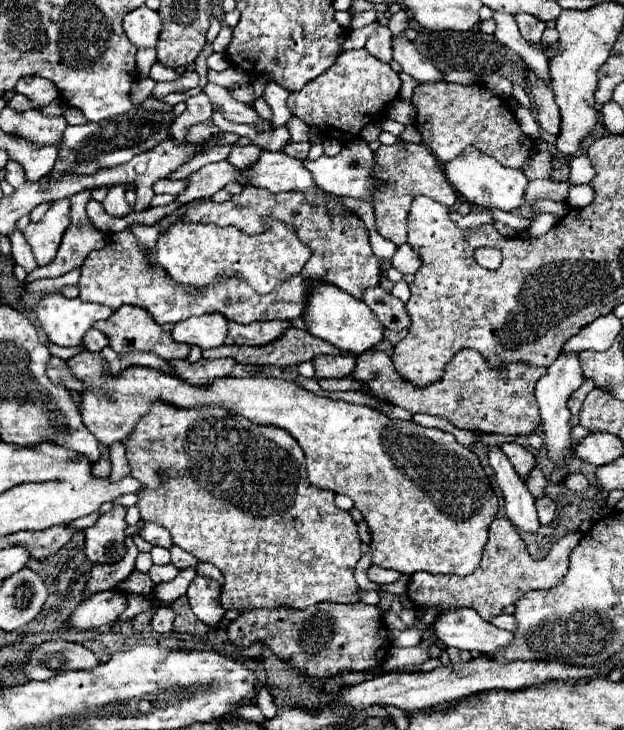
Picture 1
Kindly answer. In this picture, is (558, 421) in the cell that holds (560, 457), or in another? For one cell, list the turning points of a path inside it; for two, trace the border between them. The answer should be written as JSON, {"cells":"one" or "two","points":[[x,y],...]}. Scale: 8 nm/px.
{"cells":"one","points":[[552,439]]}

